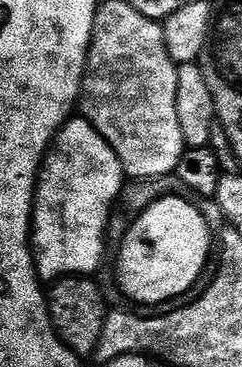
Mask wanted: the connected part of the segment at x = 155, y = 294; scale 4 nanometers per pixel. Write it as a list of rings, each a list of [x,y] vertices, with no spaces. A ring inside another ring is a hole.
[[[161,198],[151,203],[126,232],[121,242],[121,259],[117,262],[117,278],[122,288],[137,302],[169,302],[187,293],[200,280],[212,254],[213,230],[204,212],[185,198]]]

